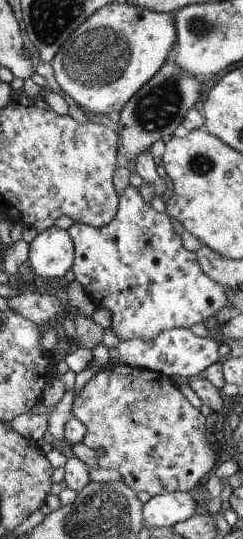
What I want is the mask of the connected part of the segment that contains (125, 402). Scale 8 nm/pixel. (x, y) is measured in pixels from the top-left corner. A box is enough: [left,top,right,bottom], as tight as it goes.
[72,364,215,496]

